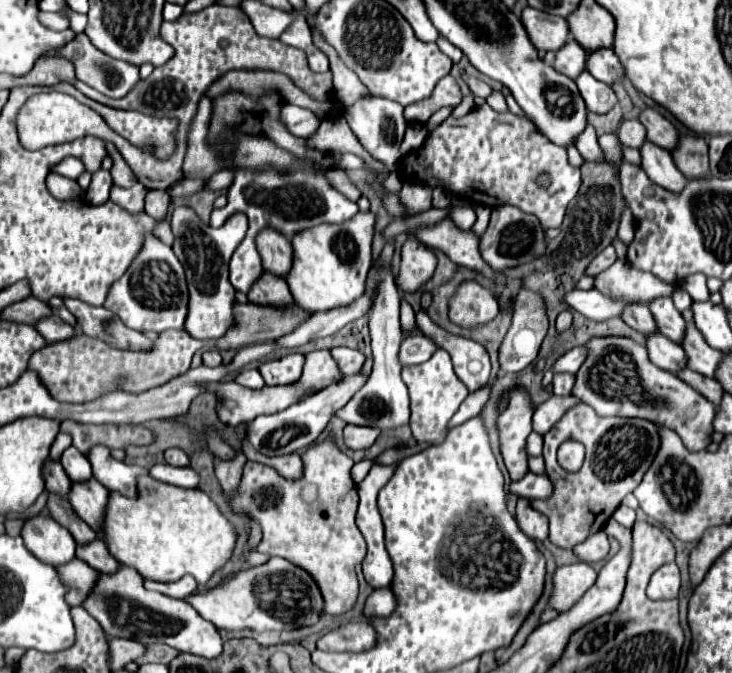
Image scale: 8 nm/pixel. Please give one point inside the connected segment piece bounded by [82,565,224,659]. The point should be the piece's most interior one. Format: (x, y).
(120, 604)

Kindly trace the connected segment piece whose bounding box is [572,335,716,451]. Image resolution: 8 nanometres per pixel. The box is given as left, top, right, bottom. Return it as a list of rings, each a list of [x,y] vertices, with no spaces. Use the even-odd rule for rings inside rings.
[[[610,335],[590,339],[584,347],[588,349],[588,355],[576,373],[576,385],[572,389],[574,397],[594,407],[600,415],[642,417],[672,429],[690,451],[704,451],[712,443],[716,407],[678,375],[656,367],[648,359],[646,345],[640,345],[628,337]]]

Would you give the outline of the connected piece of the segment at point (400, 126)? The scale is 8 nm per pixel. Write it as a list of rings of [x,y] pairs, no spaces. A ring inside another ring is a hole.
[[[368,97],[368,99],[356,101],[344,113],[344,119],[348,121],[350,129],[354,131],[354,135],[362,143],[362,147],[376,161],[380,161],[388,171],[396,171],[398,163],[402,159],[402,155],[400,155],[400,143],[402,143],[404,131],[406,131],[406,119],[402,117],[402,111],[404,111],[404,107],[400,107],[400,103],[396,103],[396,101],[380,99],[380,97]]]

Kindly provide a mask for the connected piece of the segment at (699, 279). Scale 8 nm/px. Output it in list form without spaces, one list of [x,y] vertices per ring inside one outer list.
[[[700,273],[690,275],[690,277],[682,283],[682,287],[690,293],[692,301],[708,301],[708,299],[710,299],[710,291],[708,291],[708,287],[706,287],[706,277],[700,275]]]

